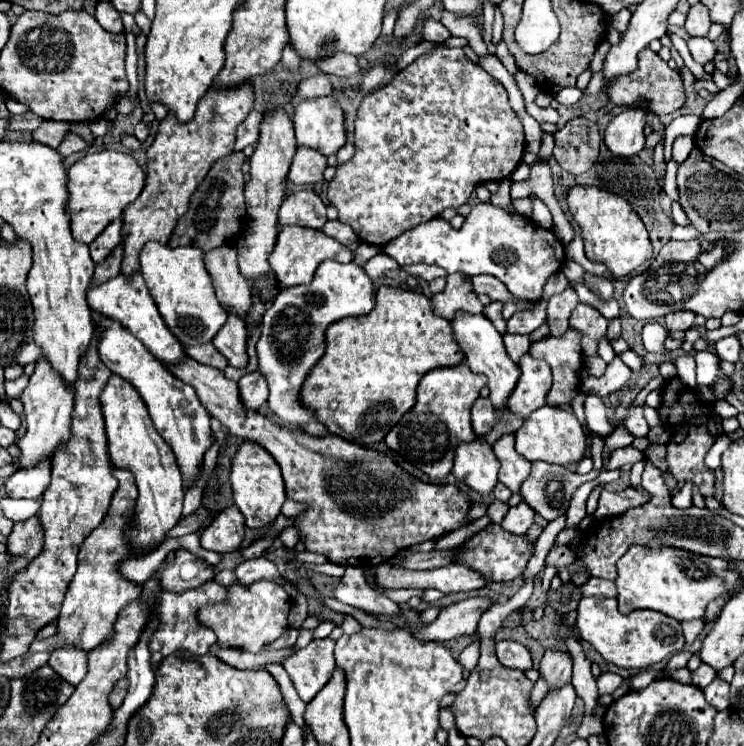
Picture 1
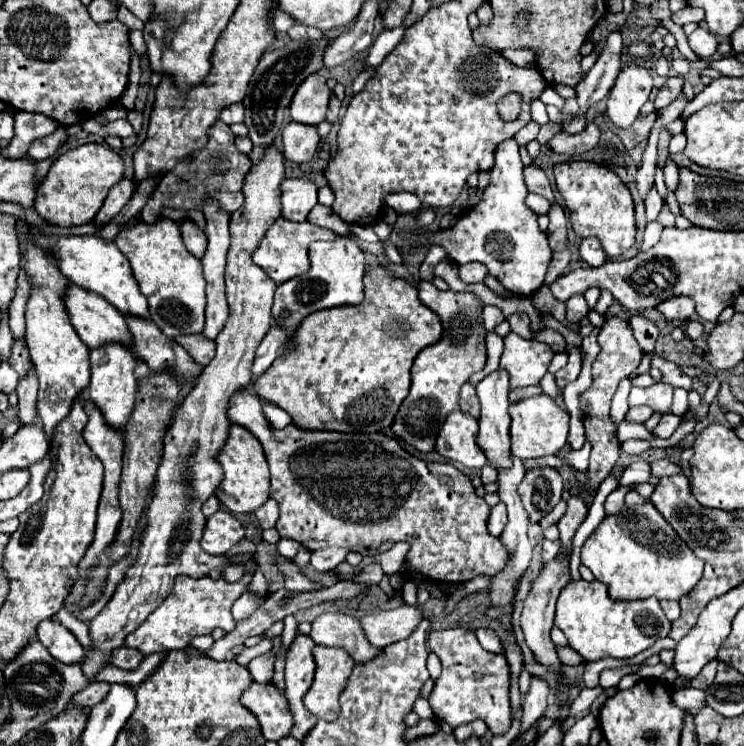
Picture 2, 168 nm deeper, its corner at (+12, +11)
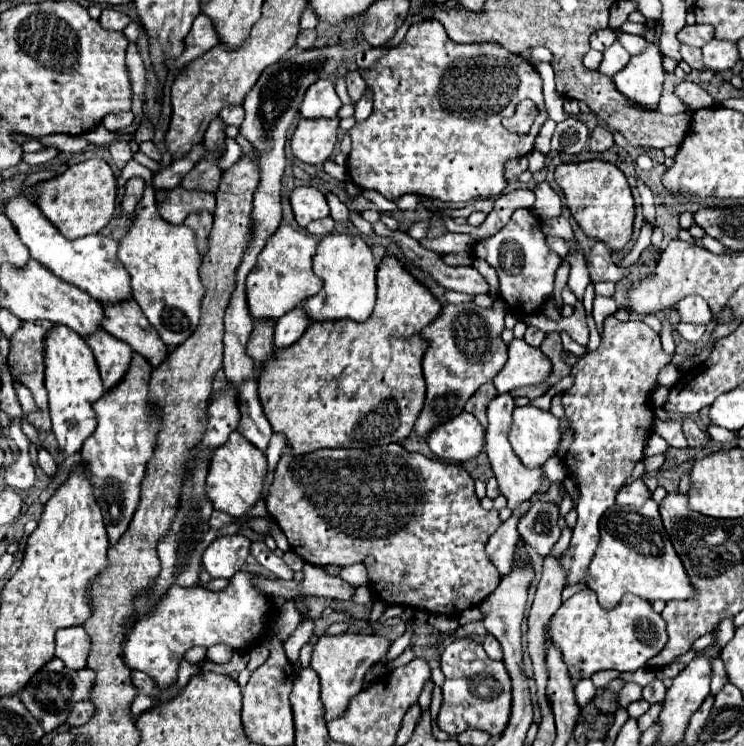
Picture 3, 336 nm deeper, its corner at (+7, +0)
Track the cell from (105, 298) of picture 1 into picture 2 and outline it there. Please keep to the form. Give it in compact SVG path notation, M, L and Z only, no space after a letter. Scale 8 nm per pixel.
M38 236L38 242L44 244L56 258L60 260L60 270L70 278L72 284L100 294L108 300L116 310L124 316L136 316L142 320L150 320L148 300L140 292L136 278L132 276L132 268L124 254L116 248L114 242L104 242L100 236Z

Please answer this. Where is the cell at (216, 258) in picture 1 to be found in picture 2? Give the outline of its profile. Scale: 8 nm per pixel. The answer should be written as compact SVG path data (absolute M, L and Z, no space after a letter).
M186 220L182 226L182 238L184 238L184 246L200 260L208 248L208 238L206 234L192 222L192 220Z

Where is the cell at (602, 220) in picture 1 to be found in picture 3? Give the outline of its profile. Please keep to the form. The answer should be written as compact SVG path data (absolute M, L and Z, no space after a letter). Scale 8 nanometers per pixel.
M601 159L583 163L561 163L555 169L555 181L565 195L571 215L589 237L607 243L613 251L621 251L627 245L633 235L635 207L629 183L619 167Z

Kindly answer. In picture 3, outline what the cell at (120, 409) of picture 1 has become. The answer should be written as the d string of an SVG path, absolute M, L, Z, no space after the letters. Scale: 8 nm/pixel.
M97 331L93 339L85 339L85 341L97 359L97 367L105 391L113 389L127 373L133 357L133 349L125 341L119 341L117 337L109 335L107 331Z

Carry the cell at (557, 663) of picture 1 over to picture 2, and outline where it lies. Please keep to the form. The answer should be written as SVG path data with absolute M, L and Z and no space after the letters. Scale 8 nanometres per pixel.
M532 676L530 678L530 690L524 696L524 714L522 714L520 730L530 728L540 716L544 716L546 704L548 704L548 694L550 694L548 680Z

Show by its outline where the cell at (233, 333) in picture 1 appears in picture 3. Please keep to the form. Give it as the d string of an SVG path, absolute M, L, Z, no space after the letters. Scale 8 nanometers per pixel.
M183 187L161 189L155 193L159 215L169 223L183 223L183 219L195 211L215 211L215 193L185 191Z

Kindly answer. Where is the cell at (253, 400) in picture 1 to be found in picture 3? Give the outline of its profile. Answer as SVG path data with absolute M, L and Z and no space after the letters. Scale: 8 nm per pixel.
M293 309L281 319L277 319L275 333L273 333L275 347L289 347L291 343L295 343L305 333L309 323L311 319L309 315L305 315L305 309Z

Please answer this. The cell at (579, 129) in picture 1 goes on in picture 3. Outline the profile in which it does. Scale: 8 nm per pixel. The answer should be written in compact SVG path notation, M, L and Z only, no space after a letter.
M597 125L589 135L591 151L607 151L613 145L613 133L607 127Z

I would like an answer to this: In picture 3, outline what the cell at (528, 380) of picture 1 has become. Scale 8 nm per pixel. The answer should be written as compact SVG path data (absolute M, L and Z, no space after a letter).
M523 339L509 343L509 361L493 379L499 393L509 393L517 387L543 383L551 373L551 361L541 349L527 345Z

